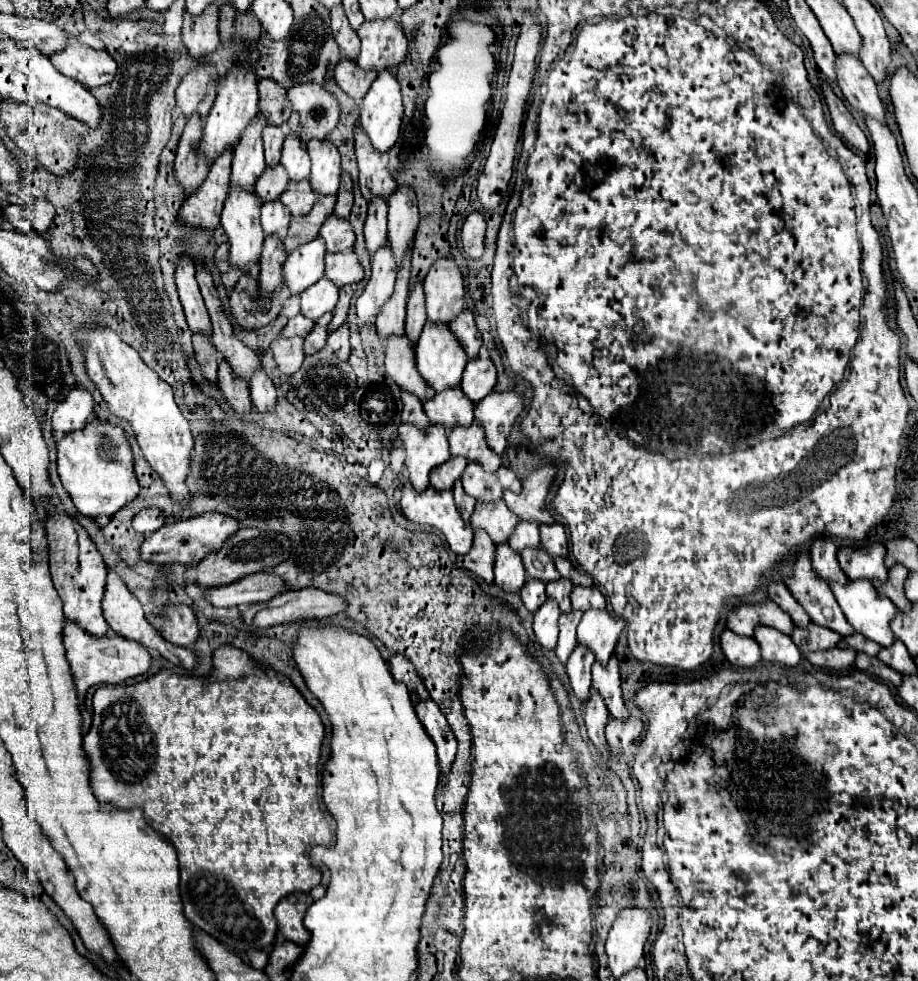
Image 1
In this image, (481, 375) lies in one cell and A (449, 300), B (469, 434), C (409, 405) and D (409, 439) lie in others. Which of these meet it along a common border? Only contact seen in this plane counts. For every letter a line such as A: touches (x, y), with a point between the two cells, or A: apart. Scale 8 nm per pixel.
A: apart
B: apart
C: apart
D: apart

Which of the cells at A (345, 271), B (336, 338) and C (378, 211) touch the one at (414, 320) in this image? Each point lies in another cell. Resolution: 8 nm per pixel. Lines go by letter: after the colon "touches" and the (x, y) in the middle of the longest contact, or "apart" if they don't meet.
A: apart
B: apart
C: apart

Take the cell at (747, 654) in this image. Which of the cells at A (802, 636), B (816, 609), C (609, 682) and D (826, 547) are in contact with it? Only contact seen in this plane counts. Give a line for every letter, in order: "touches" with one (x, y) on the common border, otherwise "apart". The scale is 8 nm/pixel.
A: apart
B: apart
C: apart
D: apart

